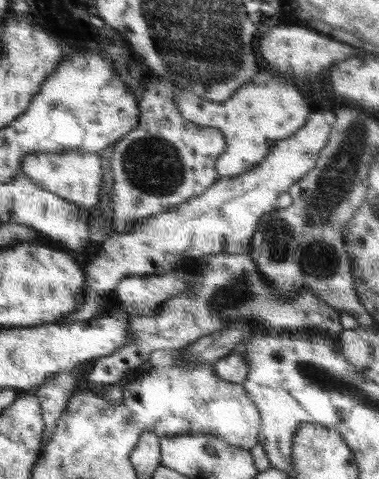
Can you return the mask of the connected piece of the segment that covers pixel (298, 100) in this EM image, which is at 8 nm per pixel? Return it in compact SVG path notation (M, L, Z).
M270 78L264 84L250 84L236 91L224 102L214 102L200 97L196 92L177 90L174 103L180 109L182 117L190 119L200 126L220 129L225 138L225 151L219 154L214 168L218 172L218 179L240 176L260 162L264 156L270 154L270 148L284 138L290 138L300 130L309 118L310 104L304 100L302 92L293 82L280 78Z

